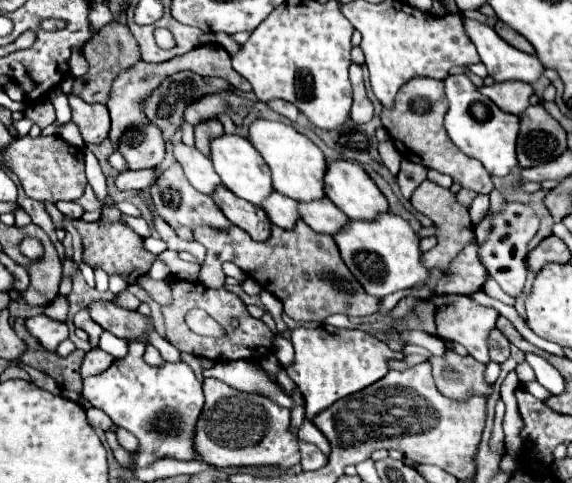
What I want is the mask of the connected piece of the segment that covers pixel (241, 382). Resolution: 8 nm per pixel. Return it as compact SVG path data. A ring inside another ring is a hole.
M244 360L216 362L212 368L204 370L202 374L206 374L206 378L224 380L226 384L232 384L240 390L258 392L260 396L266 396L266 398L278 402L280 406L286 406L288 410L294 408L294 400L290 400L290 396L282 394L282 390L260 368L252 366L250 362L244 362Z

